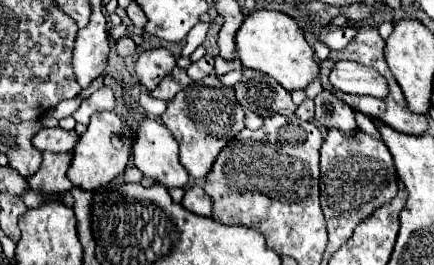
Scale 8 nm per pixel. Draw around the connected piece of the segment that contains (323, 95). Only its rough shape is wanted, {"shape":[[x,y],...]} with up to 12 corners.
{"shape":[[330,90],[316,98],[316,122],[352,134],[352,108]]}

